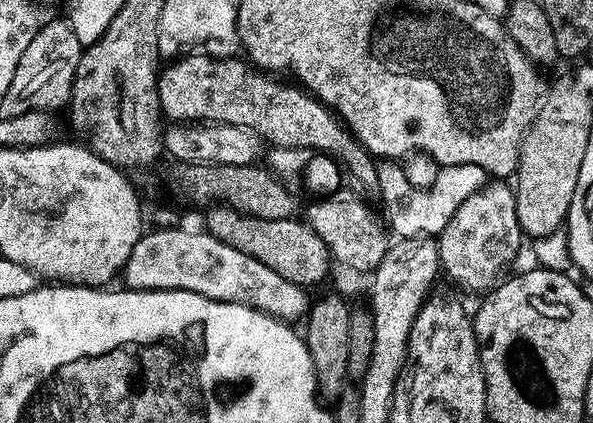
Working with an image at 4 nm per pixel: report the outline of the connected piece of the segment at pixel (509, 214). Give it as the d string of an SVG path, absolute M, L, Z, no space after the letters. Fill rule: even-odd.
M488 182L481 192L473 193L460 204L441 230L440 268L469 289L488 290L494 284L496 270L504 261L506 264L510 256L511 249L505 245L516 246L522 237L521 226L517 223L516 192L506 182Z

